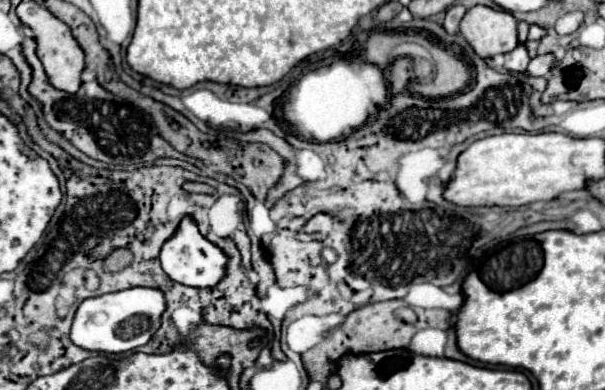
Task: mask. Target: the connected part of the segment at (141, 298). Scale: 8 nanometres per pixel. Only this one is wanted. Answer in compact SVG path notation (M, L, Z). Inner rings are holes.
M130 287L116 293L84 299L74 315L70 339L88 351L100 353L124 353L142 347L160 329L162 313L166 311L166 299L160 289Z

